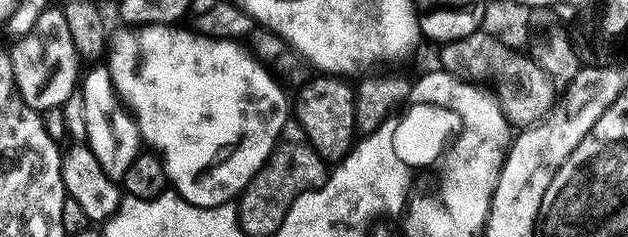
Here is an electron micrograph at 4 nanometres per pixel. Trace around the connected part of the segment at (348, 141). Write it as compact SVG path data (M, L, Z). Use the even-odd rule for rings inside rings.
M324 73L314 74L306 83L300 84L301 91L295 95L295 118L307 133L307 141L319 153L326 164L336 165L348 155L358 134L355 117L355 87L344 78Z

